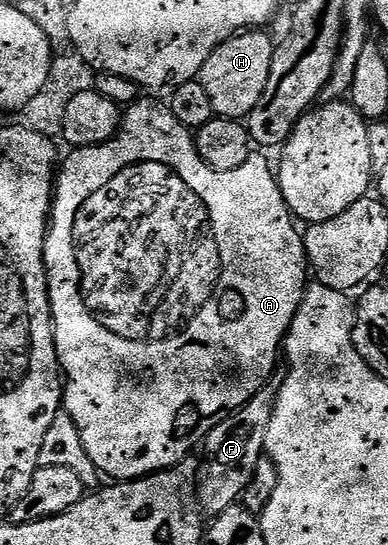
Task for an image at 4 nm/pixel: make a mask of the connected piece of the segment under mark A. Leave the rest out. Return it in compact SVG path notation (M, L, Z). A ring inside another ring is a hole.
M146 96L140 97L138 100L130 103L126 107L125 113L129 115L129 128L133 134L127 134L125 132L119 132L114 138L110 138L107 142L98 142L96 146L81 146L70 151L71 155L62 159L61 165L57 170L57 181L55 183L55 197L52 201L51 208L63 208L63 222L61 222L61 214L51 214L49 219L49 229L47 231L47 243L45 244L45 252L43 253L43 259L47 265L47 291L51 293L51 320L55 324L55 347L57 348L57 356L59 357L59 364L61 367L61 373L65 379L65 393L63 395L63 406L65 412L70 415L73 421L77 424L77 428L81 432L81 440L85 444L85 452L89 456L89 460L93 460L96 470L99 471L100 475L109 477L111 480L130 480L132 478L145 478L149 474L158 474L160 470L169 470L171 467L178 464L178 462L184 461L188 457L187 454L195 445L202 443L206 439L207 433L213 429L218 422L224 418L227 414L232 414L237 408L244 406L251 397L255 395L266 382L272 381L273 375L271 374L275 370L275 361L280 361L281 347L284 345L289 328L293 324L293 316L297 316L297 308L301 308L301 300L305 296L309 285L309 263L307 260L307 249L303 243L303 234L301 233L300 227L297 225L297 219L292 214L291 209L287 206L285 196L281 192L279 187L279 180L276 171L266 162L265 159L259 158L259 156L253 156L245 164L241 164L241 168L233 168L232 170L215 170L209 166L204 158L199 155L197 148L195 147L195 135L190 129L187 128L165 128L165 104L162 101L154 102L151 98ZM127 136L137 136L141 142L137 148L127 148L127 150L111 150L119 144L119 138L127 138ZM125 164L129 164L129 170L135 170L135 174L139 172L141 178L129 178L129 188L131 190L143 190L141 194L133 194L133 198L125 200L125 206L123 208L117 208L117 212L103 212L97 210L95 206L91 208L91 194L97 196L95 190L99 190L101 186L105 186L113 174L117 176L119 172L123 172ZM93 178L93 186L89 184L89 190L81 190L81 186L85 186L89 180Z

